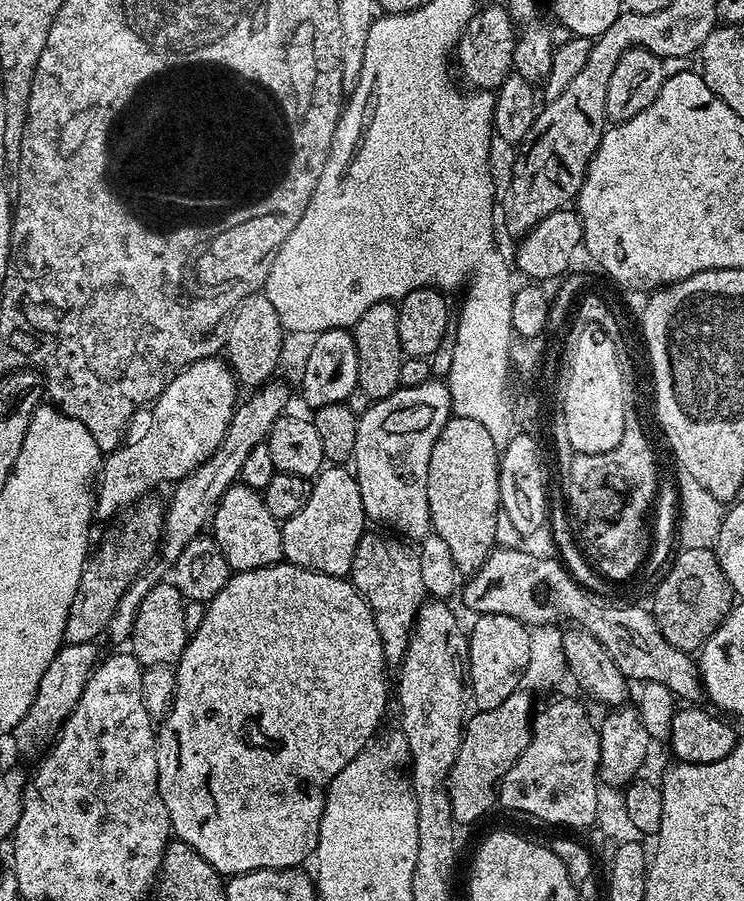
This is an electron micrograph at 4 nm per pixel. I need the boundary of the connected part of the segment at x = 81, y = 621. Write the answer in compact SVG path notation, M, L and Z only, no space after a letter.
M149 494L141 496L123 513L124 525L111 525L113 528L105 534L100 549L97 552L95 549L84 564L70 614L66 618L64 644L96 642L99 641L99 636L103 637L107 633L110 618L114 618L114 610L118 610L118 602L122 602L122 594L126 594L136 577L147 569L144 567L152 559L157 559L160 535L164 532L165 513L165 501L160 501L156 494Z

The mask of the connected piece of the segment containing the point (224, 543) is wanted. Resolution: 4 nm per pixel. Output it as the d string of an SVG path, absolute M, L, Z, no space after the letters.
M239 482L226 490L210 521L211 535L216 537L222 554L226 554L226 562L233 573L269 568L271 564L281 563L284 560L281 527L281 521L266 510L263 495Z

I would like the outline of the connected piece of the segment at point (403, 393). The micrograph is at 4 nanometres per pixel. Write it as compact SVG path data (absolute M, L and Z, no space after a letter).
M433 378L422 382L422 386L397 388L394 394L377 400L368 407L366 414L358 417L358 438L354 442L354 475L358 490L362 494L364 515L376 524L385 524L397 537L408 542L417 542L430 536L432 519L430 502L426 498L426 478L430 470L430 450L442 434L442 426L453 415L452 395L443 379Z

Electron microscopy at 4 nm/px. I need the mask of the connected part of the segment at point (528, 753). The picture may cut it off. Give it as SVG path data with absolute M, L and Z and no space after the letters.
M556 700L553 704L548 704L544 709L539 709L538 715L535 717L532 726L532 737L526 746L526 750L522 750L522 754L514 762L514 766L510 766L510 770L505 774L503 780L498 785L498 804L499 807L509 808L512 812L525 812L528 816L533 816L536 820L545 820L548 824L565 824L568 828L592 828L596 823L595 814L597 813L598 798L601 793L596 789L598 785L598 773L600 770L600 733L597 725L592 724L592 720L588 717L588 712L576 700Z

